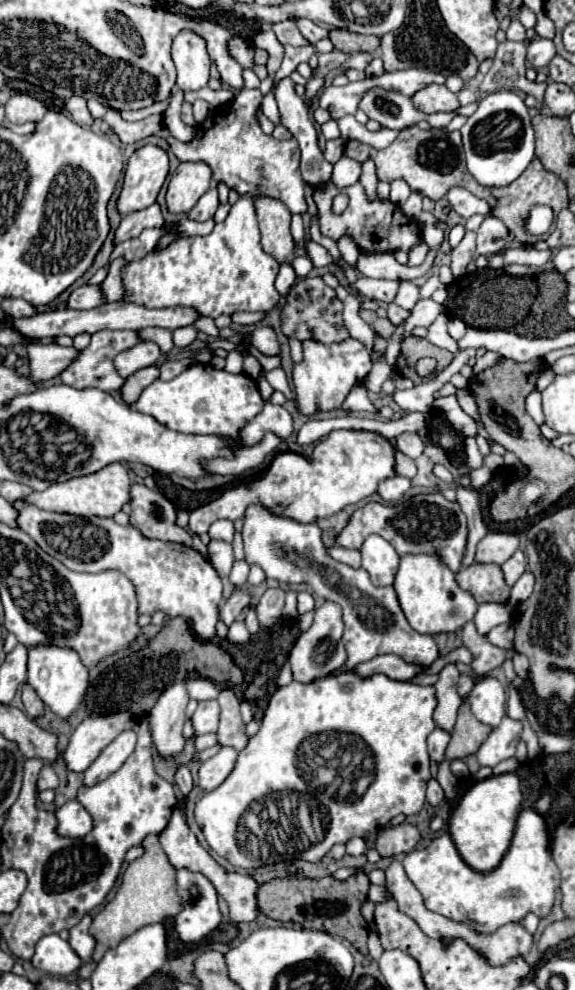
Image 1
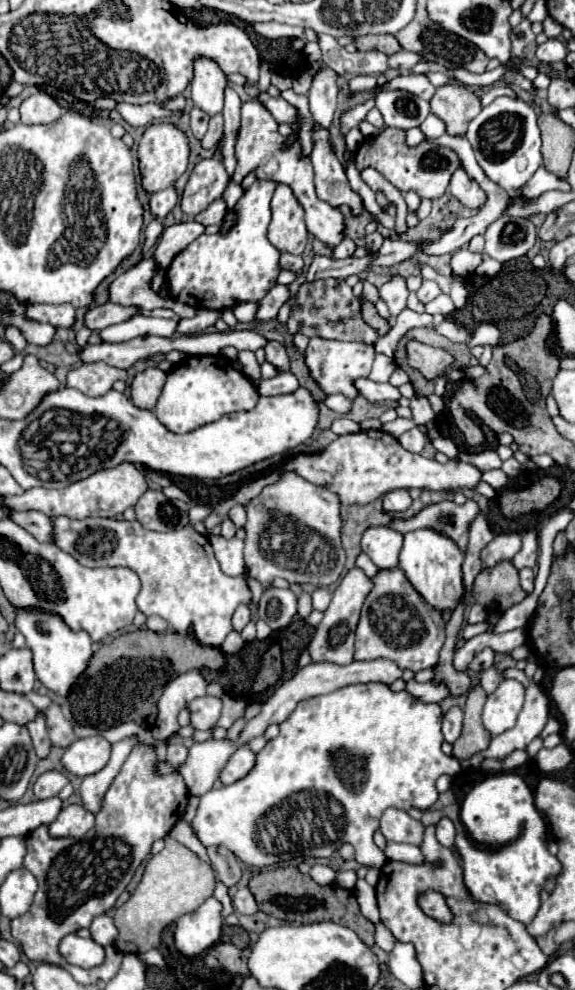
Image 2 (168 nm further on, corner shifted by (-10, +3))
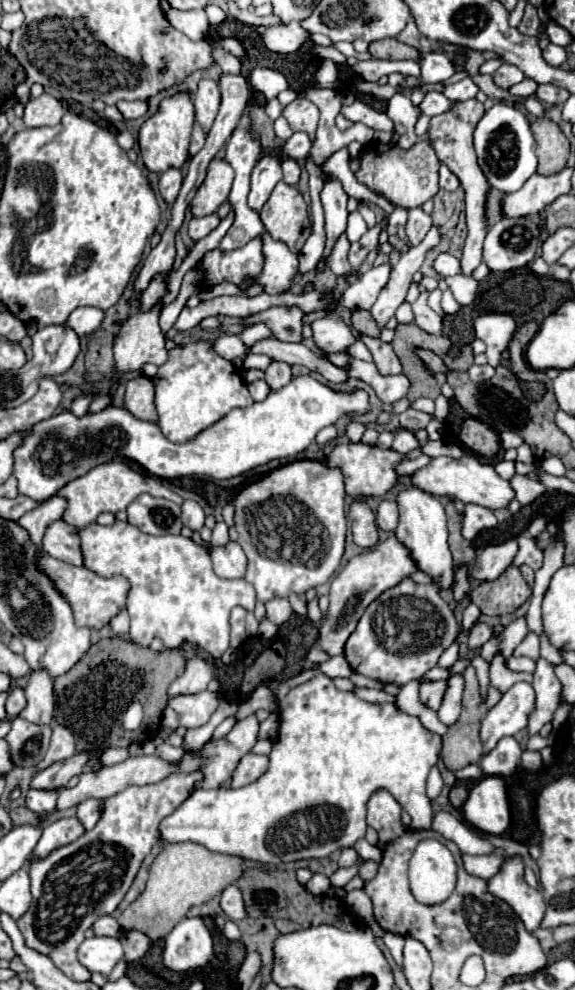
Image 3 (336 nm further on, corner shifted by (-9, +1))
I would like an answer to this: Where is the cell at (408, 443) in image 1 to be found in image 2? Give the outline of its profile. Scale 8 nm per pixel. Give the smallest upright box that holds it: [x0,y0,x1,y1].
[399,428,427,454]

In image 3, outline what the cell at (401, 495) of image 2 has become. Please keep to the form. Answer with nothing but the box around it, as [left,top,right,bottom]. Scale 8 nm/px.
[376,500,398,532]

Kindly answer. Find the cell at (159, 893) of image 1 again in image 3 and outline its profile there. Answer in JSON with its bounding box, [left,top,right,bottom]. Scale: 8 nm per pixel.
[118,842,244,940]

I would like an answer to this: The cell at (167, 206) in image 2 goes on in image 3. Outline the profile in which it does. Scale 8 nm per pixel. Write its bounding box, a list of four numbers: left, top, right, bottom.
[160,168,182,204]

